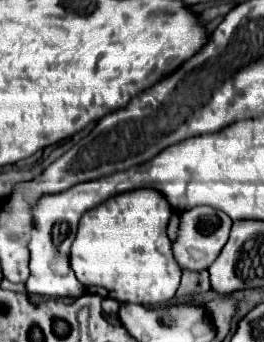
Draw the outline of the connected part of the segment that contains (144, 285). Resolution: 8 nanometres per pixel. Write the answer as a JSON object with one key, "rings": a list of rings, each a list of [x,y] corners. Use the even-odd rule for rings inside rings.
{"rings":[[[139,188],[111,196],[109,200],[85,212],[79,220],[77,236],[71,246],[71,268],[77,280],[89,294],[97,294],[101,298],[113,298],[121,304],[123,302],[135,302],[143,306],[167,304],[175,296],[183,274],[181,266],[173,256],[171,240],[167,238],[167,224],[171,216],[173,216],[171,204],[165,200],[161,192],[153,188]]]}

